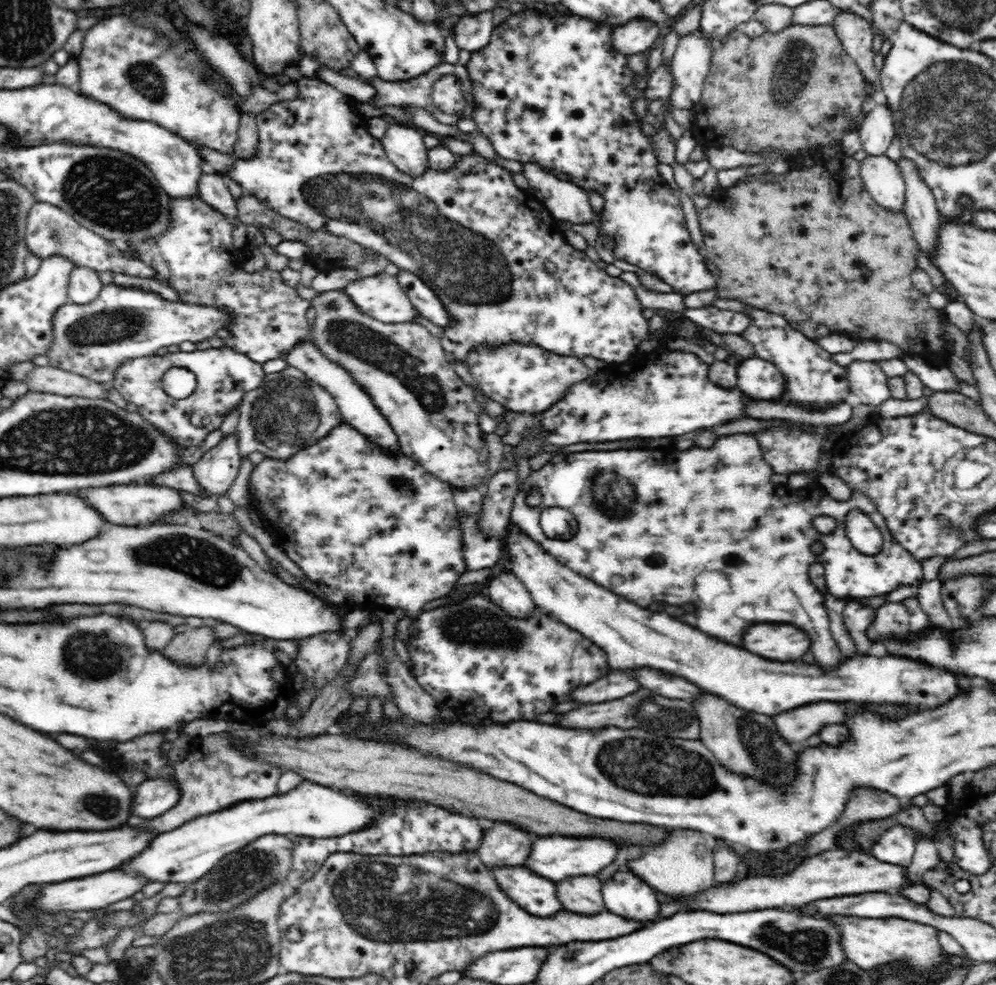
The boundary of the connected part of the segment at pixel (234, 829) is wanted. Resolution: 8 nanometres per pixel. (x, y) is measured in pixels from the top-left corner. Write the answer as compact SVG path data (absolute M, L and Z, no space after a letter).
M304 780L294 790L282 796L242 801L236 806L185 822L176 830L158 834L150 842L150 848L124 862L120 870L143 876L152 882L191 883L214 868L220 858L249 845L263 834L332 838L352 830L360 830L372 820L374 810L360 798Z

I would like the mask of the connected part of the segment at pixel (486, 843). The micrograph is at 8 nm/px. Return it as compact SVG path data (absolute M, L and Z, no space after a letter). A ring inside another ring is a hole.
M494 824L486 830L482 844L476 853L484 866L488 869L494 866L522 866L532 840L520 828L508 824Z

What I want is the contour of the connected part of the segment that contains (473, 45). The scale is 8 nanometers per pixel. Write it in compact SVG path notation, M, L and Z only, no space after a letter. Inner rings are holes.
M488 10L480 14L464 14L452 28L452 33L458 47L472 53L490 42L494 28L493 11Z

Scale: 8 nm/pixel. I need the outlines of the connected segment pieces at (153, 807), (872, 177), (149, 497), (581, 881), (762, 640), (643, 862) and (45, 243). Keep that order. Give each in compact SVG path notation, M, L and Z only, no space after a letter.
M162 778L146 779L133 794L132 814L142 818L158 818L176 806L179 783Z
M885 154L868 155L860 164L863 186L874 202L886 211L902 213L906 200L906 183L898 164Z
M130 483L125 485L110 485L88 487L78 490L78 494L90 504L90 508L100 513L107 523L122 526L146 526L152 525L160 517L170 511L177 511L183 504L179 490L167 486L152 484Z
M576 876L558 882L558 898L566 910L578 914L598 914L607 910L602 900L602 882L596 876Z
M756 624L744 634L744 648L770 660L798 660L810 650L804 630L786 624Z
M674 829L666 842L644 850L641 857L629 861L621 869L632 871L658 892L678 897L694 896L718 885L714 874L714 849L710 843L709 837L702 832Z
M36 202L29 211L25 243L28 250L42 260L50 256L62 257L72 261L76 268L86 267L98 273L122 272L122 274L140 276L140 278L156 276L156 270L152 266L147 266L142 260L133 260L123 256L117 244L81 226L70 214L48 202Z

